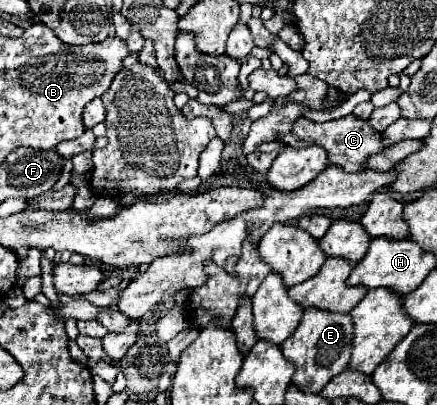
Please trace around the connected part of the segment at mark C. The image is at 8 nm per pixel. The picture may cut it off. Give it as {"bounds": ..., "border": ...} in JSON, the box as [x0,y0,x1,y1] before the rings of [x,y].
{"bounds":[278,114,384,172],"border":[[[354,114],[338,118],[338,120],[330,120],[330,122],[312,122],[308,118],[298,118],[294,122],[294,128],[288,134],[280,134],[278,140],[294,146],[294,148],[304,148],[310,144],[318,144],[328,152],[328,160],[330,164],[342,166],[346,172],[360,172],[362,166],[366,164],[366,160],[374,154],[380,154],[384,150],[382,146],[382,134],[378,134],[368,120],[360,120]]]}

